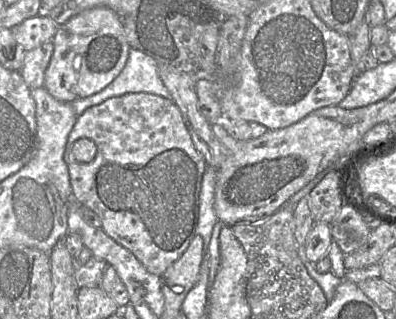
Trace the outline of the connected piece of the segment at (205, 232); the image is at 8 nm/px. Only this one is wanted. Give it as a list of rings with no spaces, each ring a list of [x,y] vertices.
[[[207,166],[203,173],[199,195],[199,214],[196,234],[203,238],[203,257],[209,255],[209,244],[213,227],[218,218],[214,210],[216,168]]]

